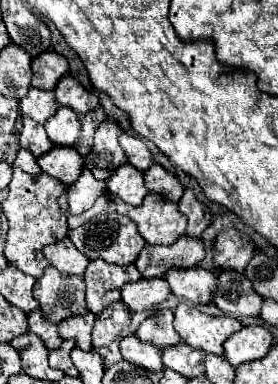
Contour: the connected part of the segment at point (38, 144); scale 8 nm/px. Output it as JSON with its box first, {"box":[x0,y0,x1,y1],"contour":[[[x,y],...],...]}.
{"box":[19,118,53,158],"contour":[[[23,118],[23,130],[19,136],[19,146],[23,150],[29,150],[35,158],[41,158],[53,148],[53,142],[49,140],[45,128],[31,118]]]}

